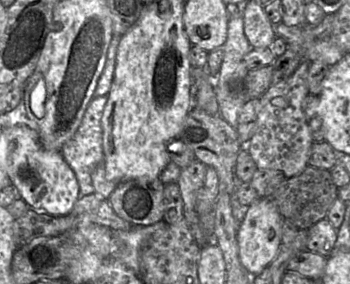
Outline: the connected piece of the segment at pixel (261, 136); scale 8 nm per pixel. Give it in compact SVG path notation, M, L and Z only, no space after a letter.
M303 61L295 72L271 86L259 97L255 131L248 144L248 153L257 169L281 171L286 178L299 175L308 166L310 147L313 143L302 102L309 94L307 74L309 63Z

